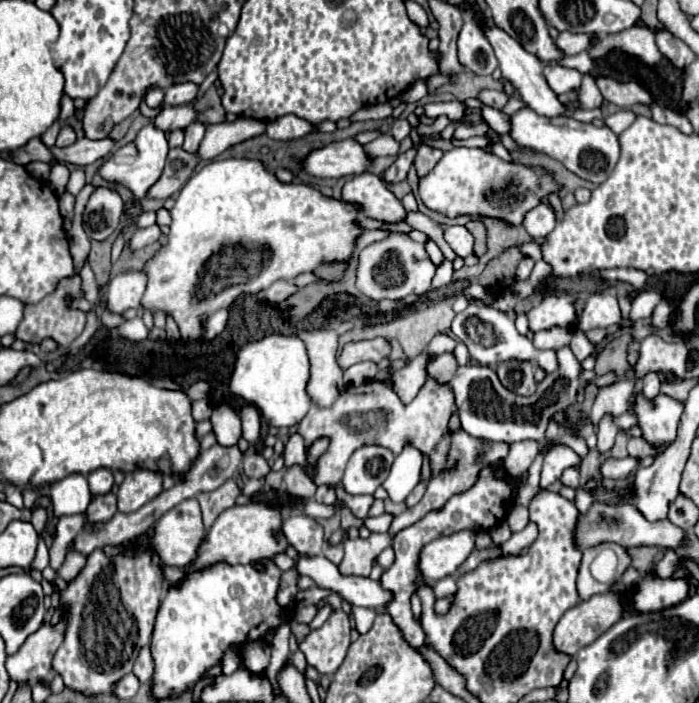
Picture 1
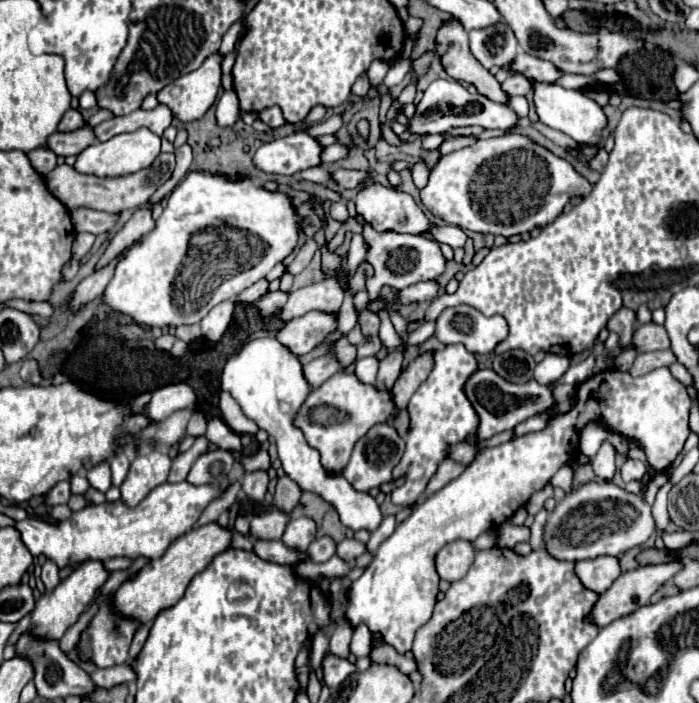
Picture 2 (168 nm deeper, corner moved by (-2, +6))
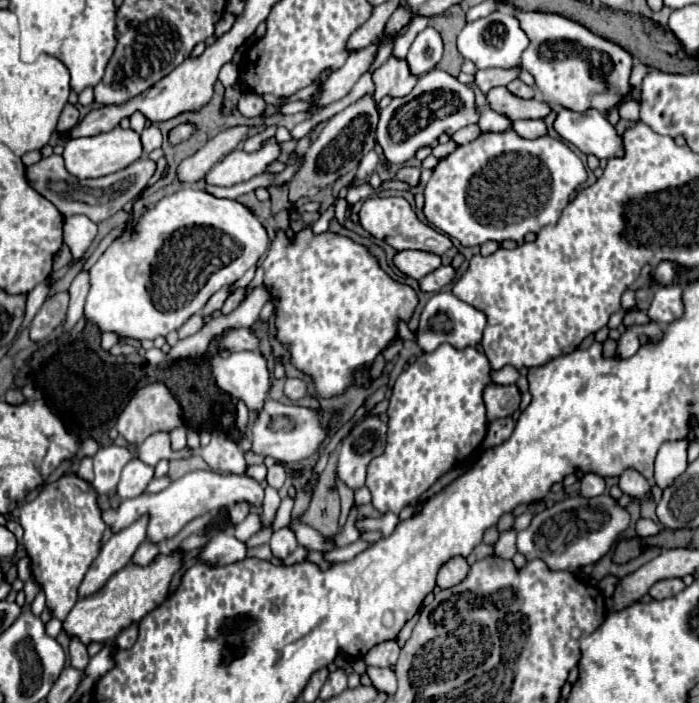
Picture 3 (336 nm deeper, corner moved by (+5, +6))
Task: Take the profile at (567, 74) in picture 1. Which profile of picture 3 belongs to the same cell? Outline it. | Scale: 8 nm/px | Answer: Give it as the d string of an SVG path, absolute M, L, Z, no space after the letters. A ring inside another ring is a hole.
M517 66L517 68L487 68L487 70L479 70L475 74L475 82L487 94L489 88L507 86L511 80L519 78L519 74L521 74L521 66Z

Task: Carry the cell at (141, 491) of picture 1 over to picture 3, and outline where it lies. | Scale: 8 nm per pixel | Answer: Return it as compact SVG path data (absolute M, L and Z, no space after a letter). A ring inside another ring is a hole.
M133 458L121 472L121 480L117 486L117 494L119 498L135 498L139 494L145 492L147 484L153 480L153 472L155 468L141 462L139 458Z

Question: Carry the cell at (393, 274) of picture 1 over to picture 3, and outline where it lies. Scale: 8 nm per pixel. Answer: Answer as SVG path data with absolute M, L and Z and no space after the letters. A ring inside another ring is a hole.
M401 250L393 256L393 264L399 272L409 278L421 280L425 274L437 270L441 266L441 256L433 252L417 252L417 250Z

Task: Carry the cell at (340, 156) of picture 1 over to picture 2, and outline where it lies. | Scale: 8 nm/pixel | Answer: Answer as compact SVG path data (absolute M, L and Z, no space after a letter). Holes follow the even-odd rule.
M290 134L262 144L252 162L258 170L268 174L296 174L298 170L320 164L322 146L308 134Z

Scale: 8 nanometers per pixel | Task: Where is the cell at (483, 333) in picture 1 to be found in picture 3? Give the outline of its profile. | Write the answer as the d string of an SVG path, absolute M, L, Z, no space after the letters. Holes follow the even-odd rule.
M451 290L435 292L421 312L417 342L423 348L423 352L433 352L443 342L449 342L453 348L477 346L481 342L485 326L487 326L487 316L483 312L479 312L477 308L469 306L467 302L459 300Z

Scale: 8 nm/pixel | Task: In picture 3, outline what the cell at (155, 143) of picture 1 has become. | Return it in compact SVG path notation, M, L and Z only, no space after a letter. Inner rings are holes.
M113 128L111 132L105 134L97 134L97 136L89 136L89 138L75 138L69 140L65 144L65 166L67 170L75 176L75 178L97 178L97 176L107 176L113 174L121 168L127 168L129 164L133 164L135 160L139 160L143 156L143 144L141 144L141 136L137 132L133 132L131 128Z

